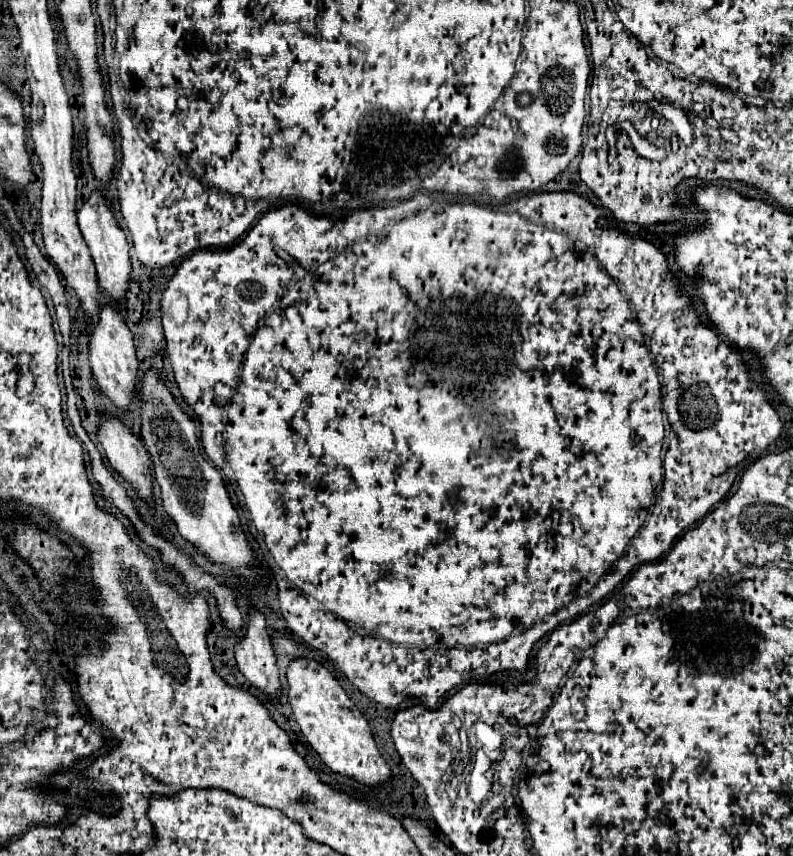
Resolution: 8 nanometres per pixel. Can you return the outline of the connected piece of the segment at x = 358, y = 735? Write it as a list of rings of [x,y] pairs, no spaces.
[[[309,658],[291,660],[287,666],[287,700],[307,742],[333,772],[347,774],[357,782],[371,786],[385,784],[389,780],[389,766],[383,762],[375,746],[367,720],[327,668]]]

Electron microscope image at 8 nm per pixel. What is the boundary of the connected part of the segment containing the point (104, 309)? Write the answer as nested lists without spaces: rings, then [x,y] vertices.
[[[111,304],[101,306],[101,314],[99,314],[99,322],[91,326],[89,334],[89,364],[91,364],[91,372],[99,384],[99,390],[103,394],[107,394],[113,404],[119,410],[129,410],[131,404],[131,396],[137,384],[137,370],[139,370],[139,362],[135,356],[135,344],[133,344],[133,334],[129,332],[123,316],[119,314],[117,308],[113,308]]]

